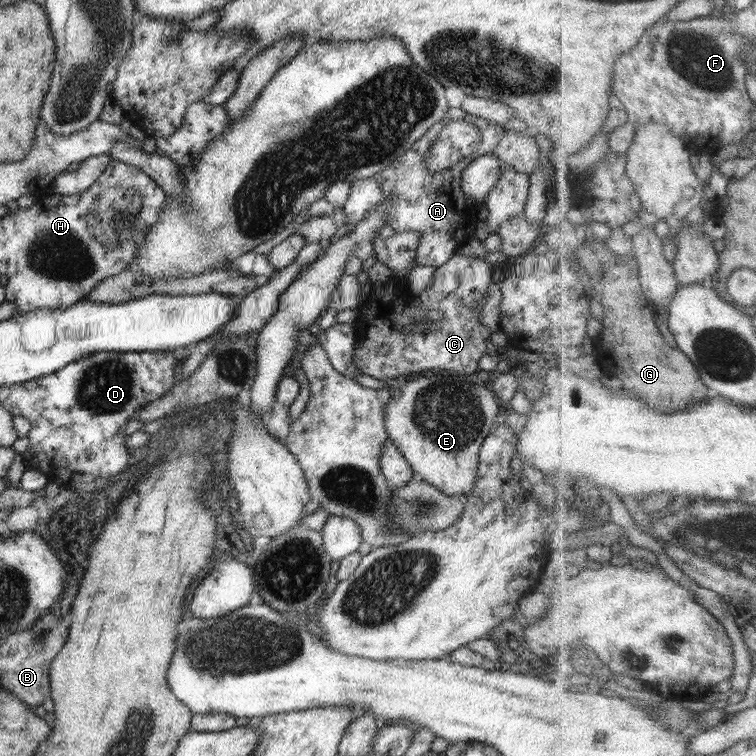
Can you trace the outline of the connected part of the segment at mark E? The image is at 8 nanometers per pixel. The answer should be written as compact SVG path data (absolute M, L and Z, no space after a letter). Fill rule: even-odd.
M432 373L418 375L414 378L404 382L400 388L397 388L395 398L391 397L383 408L383 423L388 433L389 439L398 447L398 450L405 456L407 463L415 472L414 478L416 480L425 480L427 483L433 484L436 488L442 489L447 495L466 495L474 488L474 481L477 477L479 467L479 450L482 446L483 440L490 432L490 429L496 423L496 416L500 410L500 400L497 394L489 387L488 384L477 382L473 378L462 375L452 376L452 378L445 379L441 376L436 376Z

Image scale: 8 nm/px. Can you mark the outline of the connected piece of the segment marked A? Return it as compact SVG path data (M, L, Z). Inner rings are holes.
M450 107L440 122L432 125L423 135L425 142L432 142L438 138L444 125L452 120L464 120L476 125L480 131L481 141L478 148L470 155L461 158L448 168L430 172L422 162L420 150L409 150L400 155L390 166L377 172L374 176L364 180L354 181L351 184L349 197L345 205L340 208L346 215L348 223L355 226L366 218L374 207L384 201L389 202L386 222L395 233L420 233L420 244L414 256L416 266L434 266L438 269L454 257L454 254L463 247L473 236L474 228L478 224L477 210L480 204L470 200L460 188L461 174L475 158L483 154L490 154L494 147L505 135L506 128L488 120L472 116L460 108Z

